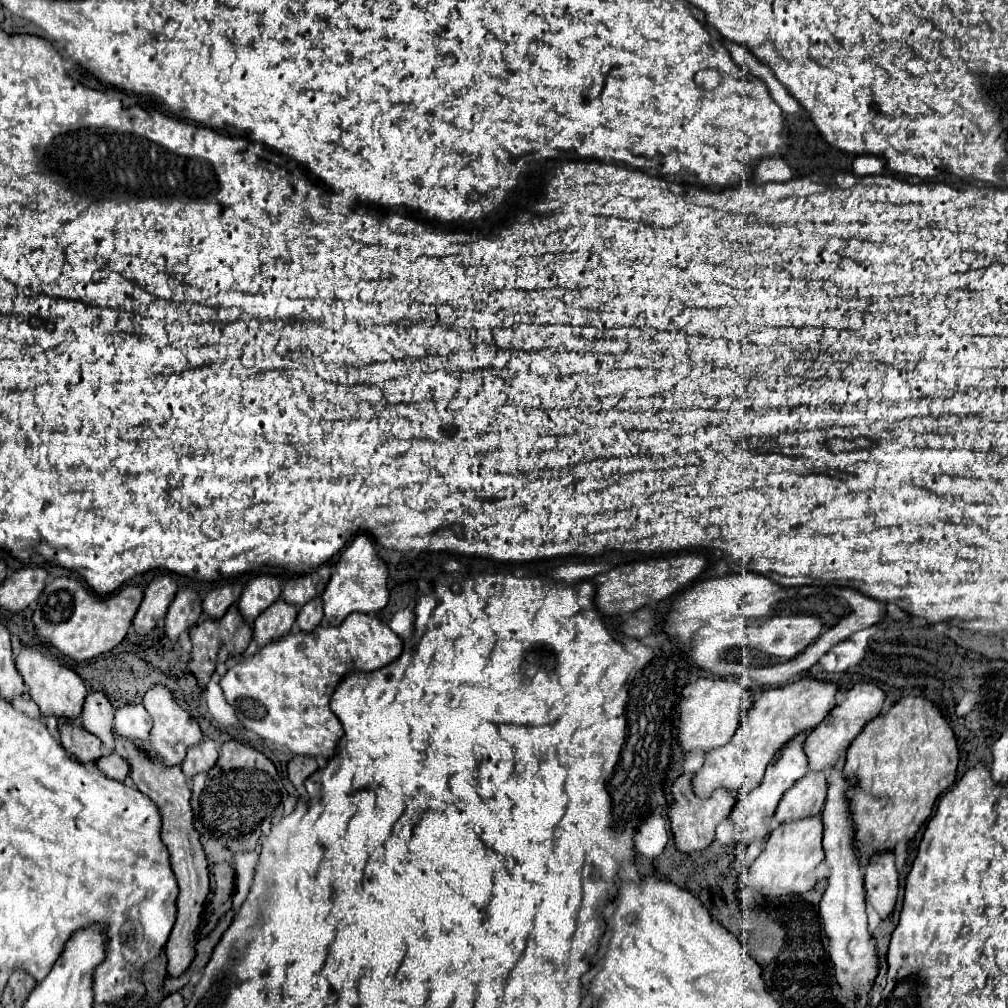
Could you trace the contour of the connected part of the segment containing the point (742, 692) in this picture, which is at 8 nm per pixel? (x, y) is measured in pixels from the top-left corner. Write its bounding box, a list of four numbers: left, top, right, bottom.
[675,678,749,754]

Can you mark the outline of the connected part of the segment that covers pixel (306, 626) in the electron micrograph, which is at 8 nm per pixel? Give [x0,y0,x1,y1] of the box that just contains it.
[297,598,323,632]

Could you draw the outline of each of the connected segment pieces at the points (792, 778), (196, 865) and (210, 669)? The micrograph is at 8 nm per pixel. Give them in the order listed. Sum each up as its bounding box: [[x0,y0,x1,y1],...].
[[731,734,809,846],[125,740,209,978],[189,606,253,688]]

